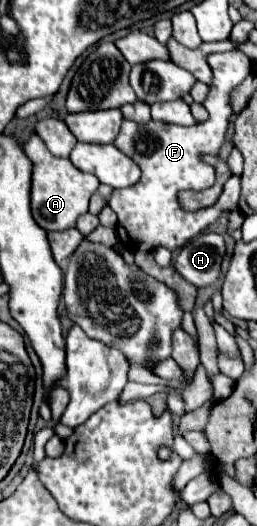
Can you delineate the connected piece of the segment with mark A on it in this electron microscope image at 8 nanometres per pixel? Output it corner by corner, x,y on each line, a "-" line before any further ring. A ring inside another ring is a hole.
31,134
23,144
25,156
33,162
33,184
31,184
31,212
35,222
43,230
67,230
75,226
75,220
87,212
91,194
99,188
99,180
93,174
85,174
75,168
67,158
55,158
45,142

